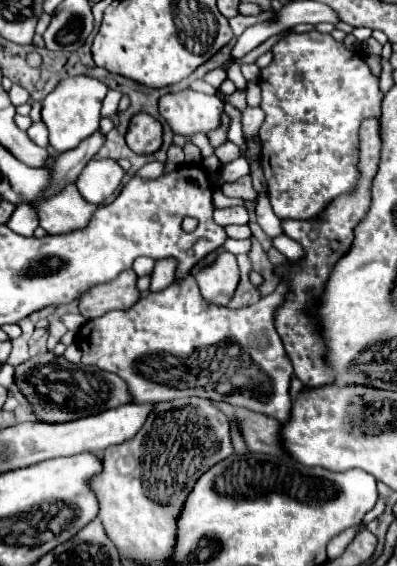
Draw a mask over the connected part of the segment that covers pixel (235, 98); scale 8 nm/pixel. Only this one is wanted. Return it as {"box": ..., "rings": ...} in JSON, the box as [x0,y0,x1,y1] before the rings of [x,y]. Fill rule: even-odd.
{"box":[216,89,247,112],"rings":[[[217,89],[216,95],[222,100],[225,100],[229,102],[230,104],[232,104],[235,108],[237,108],[241,112],[247,107],[245,90],[244,91],[236,90],[230,96],[224,96],[220,92],[220,90]]]}

